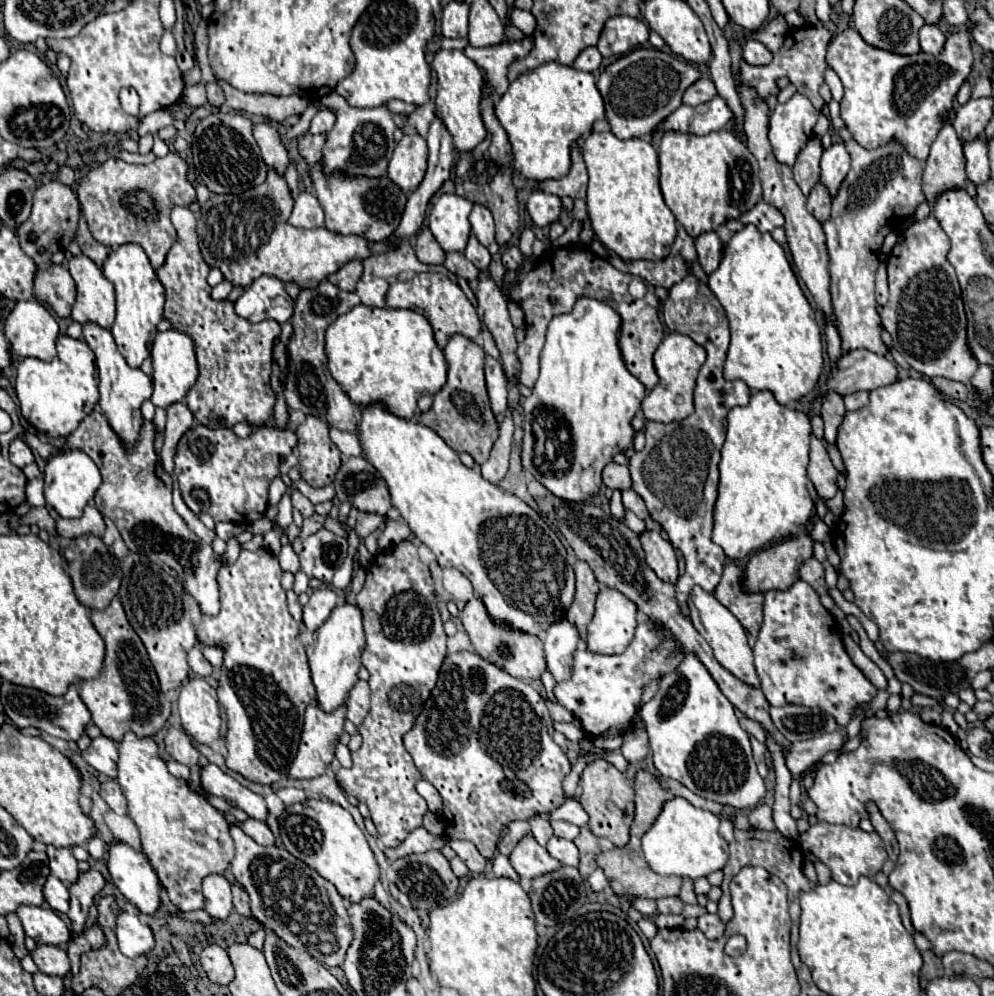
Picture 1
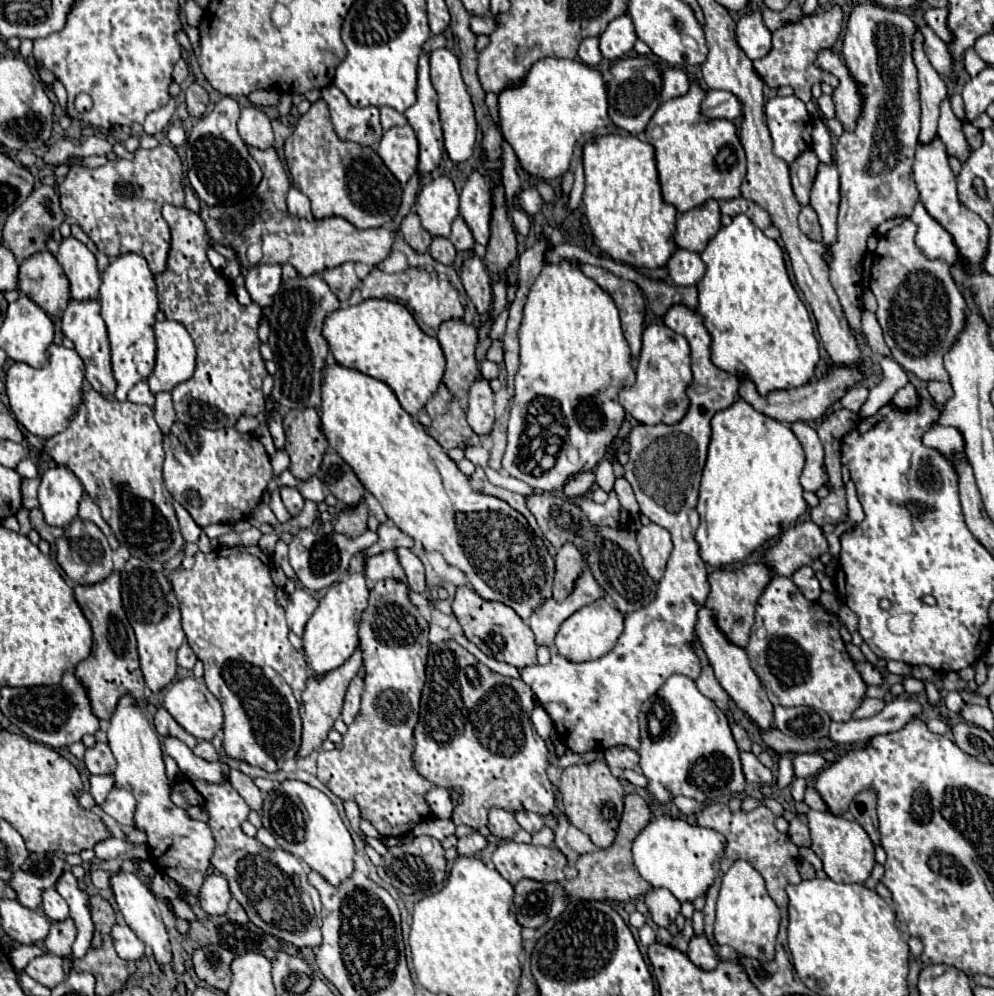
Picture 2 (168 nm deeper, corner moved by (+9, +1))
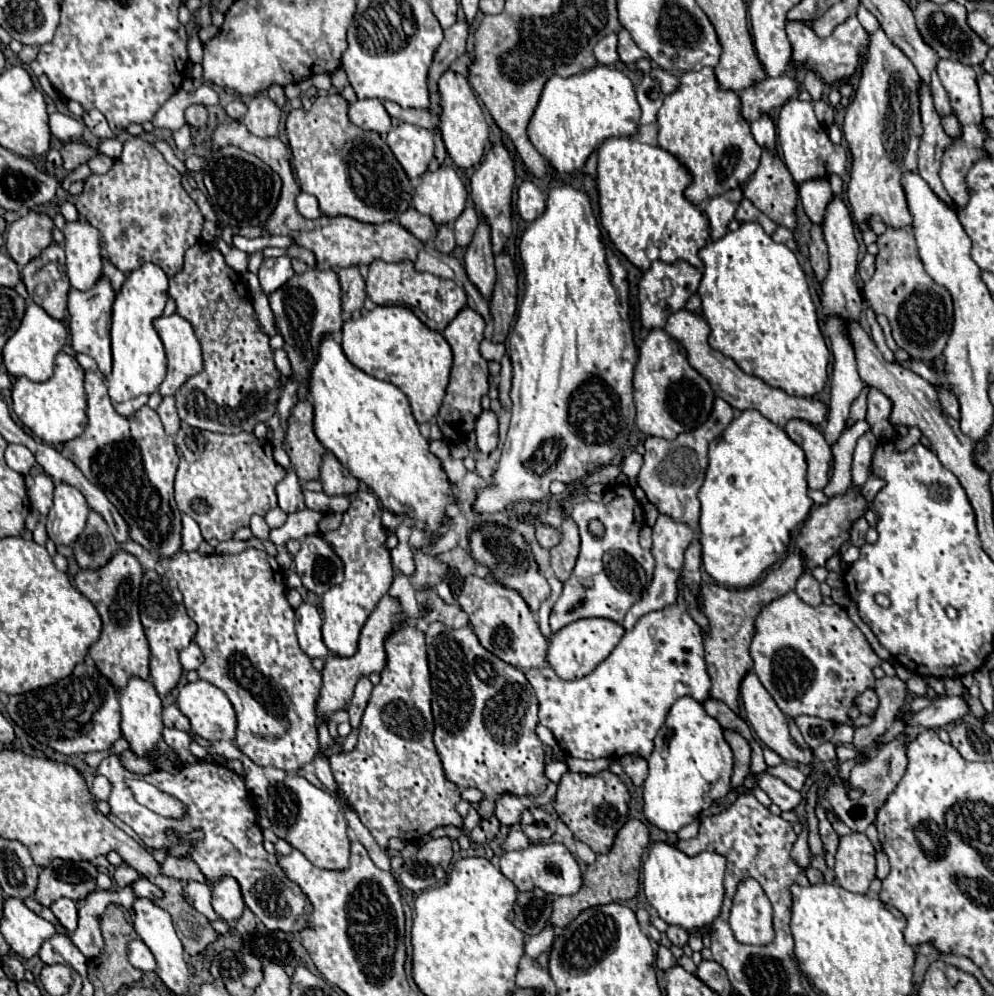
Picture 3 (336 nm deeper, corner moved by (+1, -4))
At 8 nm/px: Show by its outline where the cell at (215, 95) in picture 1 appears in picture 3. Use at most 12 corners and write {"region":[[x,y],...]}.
{"region":[[189,105],[185,121],[191,127],[205,127],[209,113],[203,105]]}

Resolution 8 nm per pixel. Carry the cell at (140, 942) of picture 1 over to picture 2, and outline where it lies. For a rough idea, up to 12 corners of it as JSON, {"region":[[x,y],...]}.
{"region":[[127,924],[113,926],[115,950],[123,960],[141,960],[143,942]]}

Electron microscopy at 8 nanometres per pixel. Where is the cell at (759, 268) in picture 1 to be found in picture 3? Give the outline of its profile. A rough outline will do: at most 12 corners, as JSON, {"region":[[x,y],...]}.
{"region":[[741,223],[703,247],[709,345],[787,395],[829,349],[795,253]]}

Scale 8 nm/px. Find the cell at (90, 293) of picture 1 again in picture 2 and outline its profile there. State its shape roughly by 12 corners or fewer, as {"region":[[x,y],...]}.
{"region":[[75,236],[63,238],[57,262],[73,300],[99,296],[97,260]]}

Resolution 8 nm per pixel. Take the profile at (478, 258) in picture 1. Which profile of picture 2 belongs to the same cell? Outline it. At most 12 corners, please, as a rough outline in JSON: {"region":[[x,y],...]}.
{"region":[[461,216],[453,220],[449,240],[457,250],[475,244]]}

